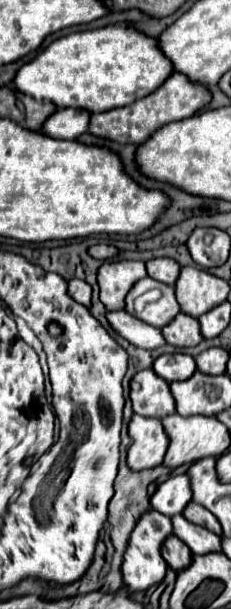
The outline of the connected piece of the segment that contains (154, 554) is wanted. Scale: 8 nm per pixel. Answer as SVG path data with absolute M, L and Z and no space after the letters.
M147 511L135 525L131 537L129 537L129 547L123 557L121 573L123 573L123 591L127 593L137 593L137 591L147 591L149 587L157 585L163 581L167 563L161 557L161 545L163 541L171 535L171 521L169 517L157 513L157 511Z

